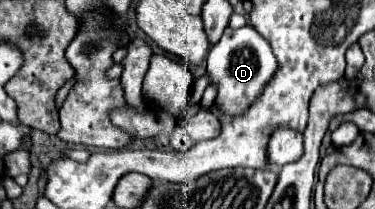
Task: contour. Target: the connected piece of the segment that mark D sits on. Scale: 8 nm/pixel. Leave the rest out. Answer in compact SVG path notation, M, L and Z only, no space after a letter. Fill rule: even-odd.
M244 26L238 30L226 28L222 38L210 48L206 68L210 84L214 84L218 90L216 108L228 118L246 114L248 108L258 100L266 84L276 76L278 68L280 66L270 44L252 26Z

